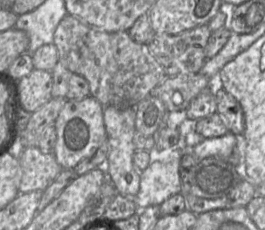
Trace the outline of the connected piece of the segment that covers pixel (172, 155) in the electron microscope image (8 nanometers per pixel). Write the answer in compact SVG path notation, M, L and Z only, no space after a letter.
M156 145L150 153L151 162L147 168L140 172L139 191L133 198L138 209L145 209L149 206L159 206L169 197L180 194L181 177L179 172L182 150L165 149L157 150Z

